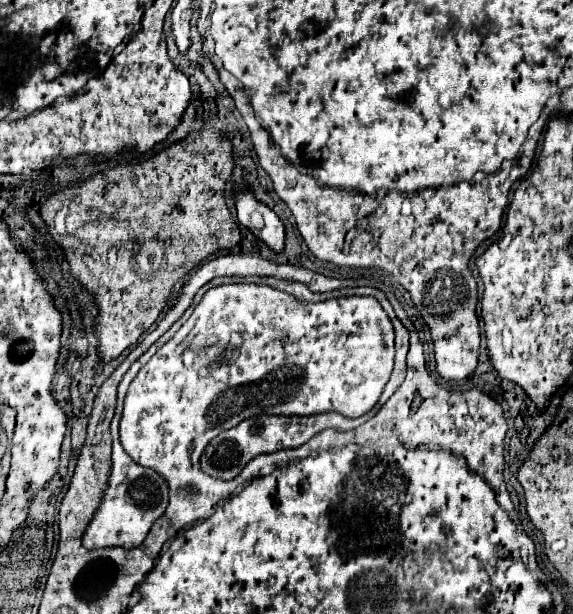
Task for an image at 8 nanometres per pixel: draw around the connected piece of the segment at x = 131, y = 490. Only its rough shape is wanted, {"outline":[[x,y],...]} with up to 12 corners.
{"outline":[[148,348],[124,374],[110,424],[112,476],[84,548],[136,548],[168,506],[166,480],[120,446],[126,390]]}

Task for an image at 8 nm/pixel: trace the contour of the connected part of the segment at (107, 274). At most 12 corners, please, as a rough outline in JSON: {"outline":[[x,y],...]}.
{"outline":[[214,128],[40,214],[96,292],[100,358],[240,242]]}

